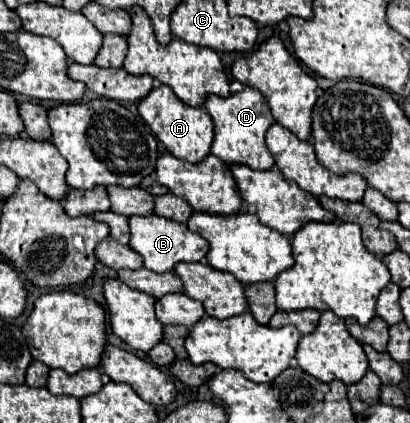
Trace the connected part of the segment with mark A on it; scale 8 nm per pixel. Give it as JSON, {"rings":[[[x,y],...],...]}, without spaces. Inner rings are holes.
{"rings":[[[166,85],[156,87],[154,93],[146,97],[146,101],[138,103],[138,111],[142,119],[150,125],[150,129],[156,133],[156,137],[166,145],[166,149],[174,157],[186,159],[190,163],[200,163],[210,153],[210,145],[214,139],[212,117],[202,107],[182,105],[182,101],[178,101],[178,97],[172,93],[170,87]]]}

